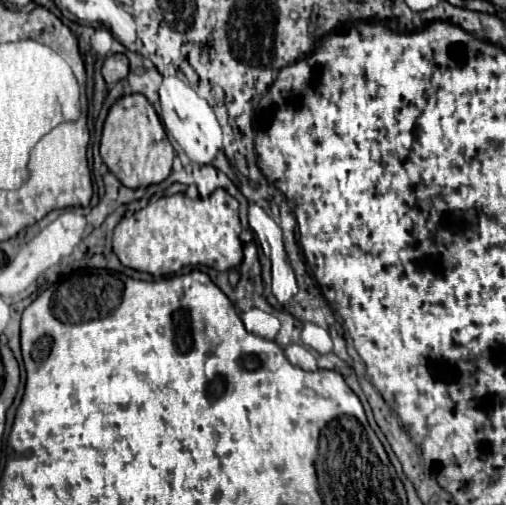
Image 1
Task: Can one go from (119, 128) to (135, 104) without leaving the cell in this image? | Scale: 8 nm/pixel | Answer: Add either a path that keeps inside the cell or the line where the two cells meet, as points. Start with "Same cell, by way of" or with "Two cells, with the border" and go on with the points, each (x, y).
Same cell, by way of (129, 116)

